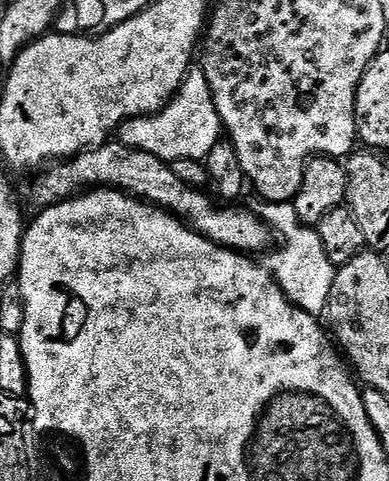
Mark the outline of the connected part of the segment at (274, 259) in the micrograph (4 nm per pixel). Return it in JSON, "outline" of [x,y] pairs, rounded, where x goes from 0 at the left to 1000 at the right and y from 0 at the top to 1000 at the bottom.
{"outline":[[[689,420],[674,432],[671,445],[694,474],[704,482],[717,480],[728,505],[728,520],[720,526],[702,528],[686,555],[702,570],[704,582],[712,586],[715,599],[733,611],[763,640],[797,651],[805,657],[823,657],[835,638],[843,640],[848,622],[861,601],[866,561],[856,543],[838,526],[830,514],[823,482],[805,482],[774,468],[771,437],[761,424],[740,422],[694,422]]]}

